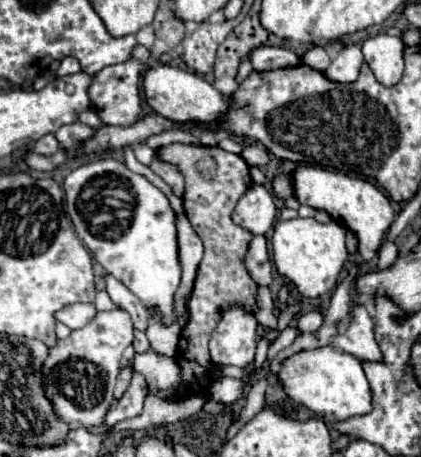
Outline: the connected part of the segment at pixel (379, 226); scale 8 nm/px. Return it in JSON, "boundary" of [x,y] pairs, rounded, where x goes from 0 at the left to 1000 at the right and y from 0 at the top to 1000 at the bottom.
{"boundary":[[[708,363],[694,376],[694,403],[698,403],[698,429],[713,446],[741,451],[751,460],[770,460],[784,468],[784,477],[817,499],[836,503],[850,521],[850,556],[860,569],[879,573],[898,543],[912,530],[912,516],[936,486],[936,460],[926,451],[926,438],[912,420],[903,420],[884,398],[860,389],[831,389],[822,381],[779,376],[755,363]]]}

